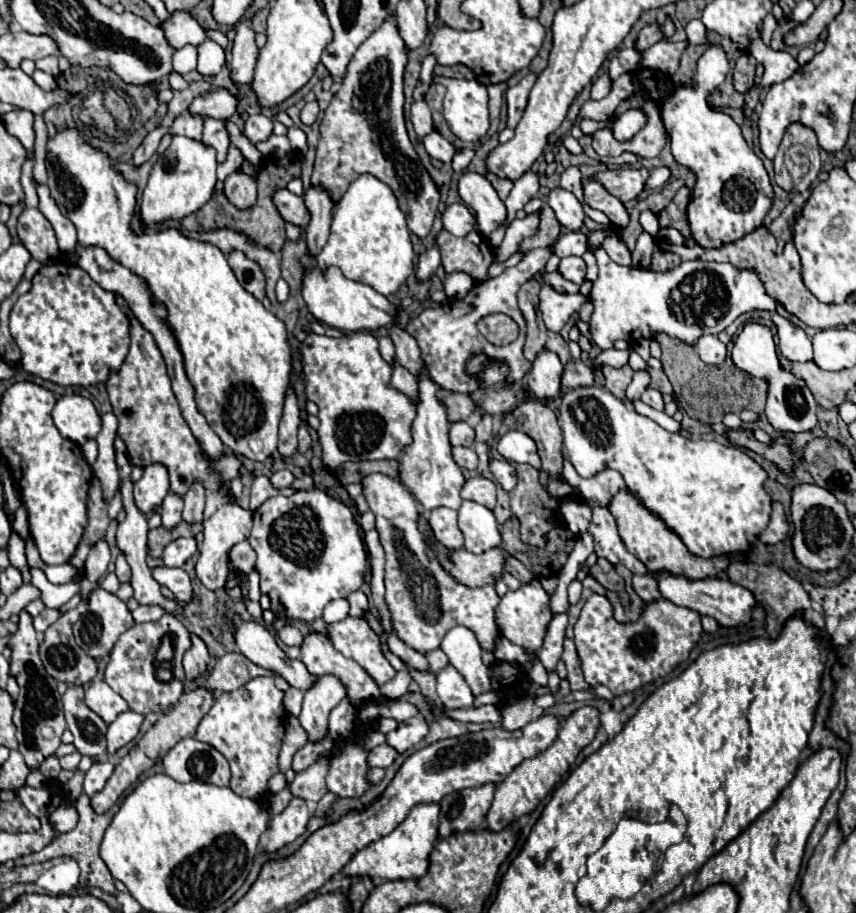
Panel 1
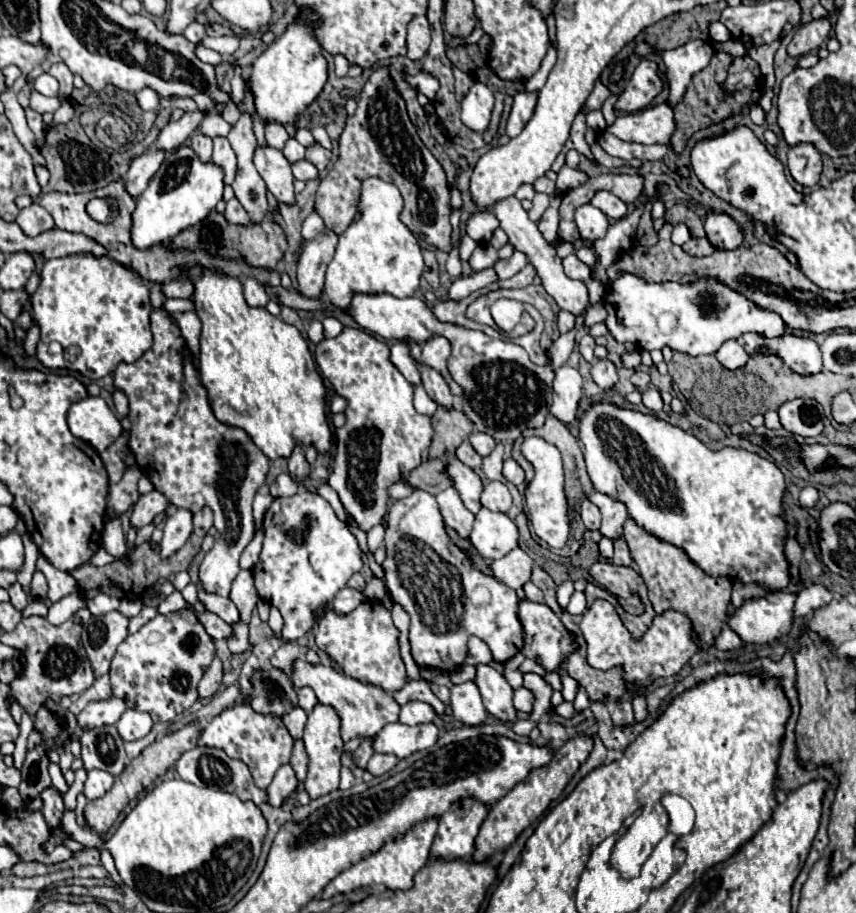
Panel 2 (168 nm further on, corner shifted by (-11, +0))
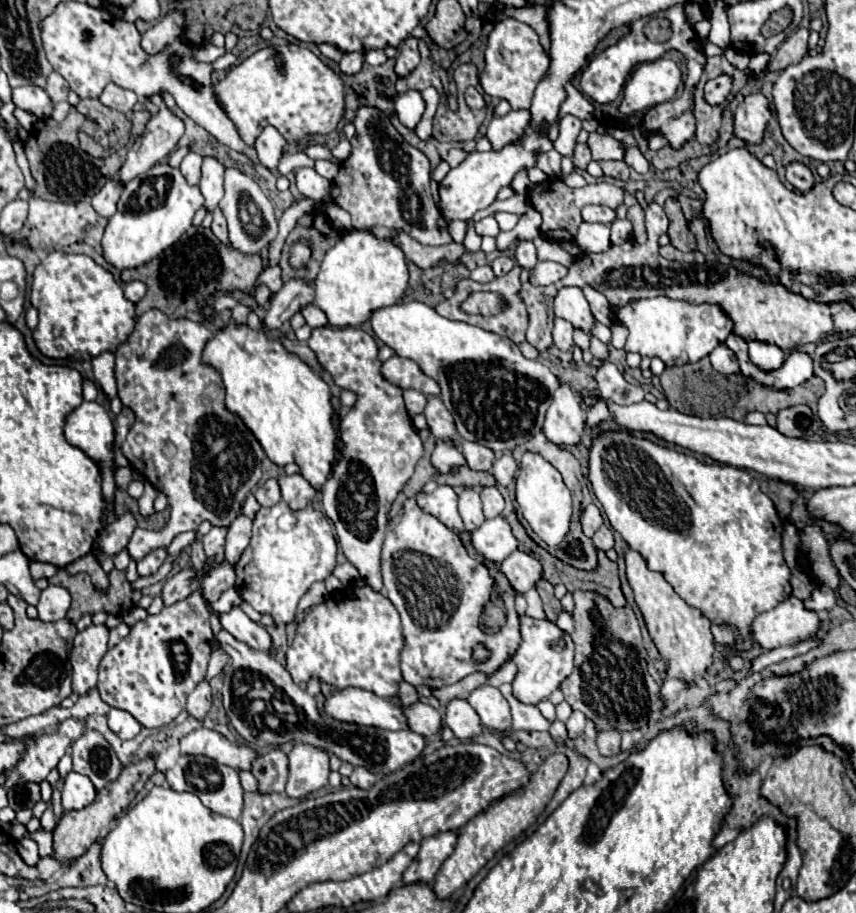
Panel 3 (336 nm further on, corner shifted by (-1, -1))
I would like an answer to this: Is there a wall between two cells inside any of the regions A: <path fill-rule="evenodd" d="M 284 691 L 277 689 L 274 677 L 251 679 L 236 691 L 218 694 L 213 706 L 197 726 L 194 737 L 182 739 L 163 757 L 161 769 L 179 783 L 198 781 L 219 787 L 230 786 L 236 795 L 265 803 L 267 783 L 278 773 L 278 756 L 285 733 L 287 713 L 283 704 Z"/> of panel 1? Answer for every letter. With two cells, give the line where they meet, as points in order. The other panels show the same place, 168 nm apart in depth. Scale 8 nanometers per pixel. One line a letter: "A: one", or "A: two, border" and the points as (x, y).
A: two, border (193, 738), (211, 744), (226, 760), (231, 776), (229, 780), (230, 785)

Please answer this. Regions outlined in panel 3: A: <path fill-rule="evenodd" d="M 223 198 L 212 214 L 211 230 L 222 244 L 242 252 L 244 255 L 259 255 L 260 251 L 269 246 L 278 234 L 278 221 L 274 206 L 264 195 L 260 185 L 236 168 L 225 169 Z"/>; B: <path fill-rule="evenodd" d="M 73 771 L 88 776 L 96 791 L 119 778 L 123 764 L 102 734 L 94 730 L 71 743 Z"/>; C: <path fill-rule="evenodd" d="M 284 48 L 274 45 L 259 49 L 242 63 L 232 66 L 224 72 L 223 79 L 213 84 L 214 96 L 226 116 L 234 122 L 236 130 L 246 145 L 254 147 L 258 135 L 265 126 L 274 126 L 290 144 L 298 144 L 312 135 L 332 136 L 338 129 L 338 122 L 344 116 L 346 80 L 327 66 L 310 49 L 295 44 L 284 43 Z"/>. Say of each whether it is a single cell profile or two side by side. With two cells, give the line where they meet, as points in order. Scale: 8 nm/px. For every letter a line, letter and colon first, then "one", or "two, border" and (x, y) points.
A: two, border (218, 206), (225, 217), (229, 244)
B: one
C: one

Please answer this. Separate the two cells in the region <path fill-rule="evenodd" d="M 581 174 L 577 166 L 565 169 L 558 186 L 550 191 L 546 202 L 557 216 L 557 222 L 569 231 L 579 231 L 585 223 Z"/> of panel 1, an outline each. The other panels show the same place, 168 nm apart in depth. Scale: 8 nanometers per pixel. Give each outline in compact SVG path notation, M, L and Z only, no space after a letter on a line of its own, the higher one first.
M577 166L568 167L561 174L558 186L565 189L565 191L573 192L573 195L583 203L584 185L581 183L581 174L581 170Z
M557 186L550 191L546 204L553 209L557 222L569 231L579 231L585 223L584 204L573 192L565 191Z

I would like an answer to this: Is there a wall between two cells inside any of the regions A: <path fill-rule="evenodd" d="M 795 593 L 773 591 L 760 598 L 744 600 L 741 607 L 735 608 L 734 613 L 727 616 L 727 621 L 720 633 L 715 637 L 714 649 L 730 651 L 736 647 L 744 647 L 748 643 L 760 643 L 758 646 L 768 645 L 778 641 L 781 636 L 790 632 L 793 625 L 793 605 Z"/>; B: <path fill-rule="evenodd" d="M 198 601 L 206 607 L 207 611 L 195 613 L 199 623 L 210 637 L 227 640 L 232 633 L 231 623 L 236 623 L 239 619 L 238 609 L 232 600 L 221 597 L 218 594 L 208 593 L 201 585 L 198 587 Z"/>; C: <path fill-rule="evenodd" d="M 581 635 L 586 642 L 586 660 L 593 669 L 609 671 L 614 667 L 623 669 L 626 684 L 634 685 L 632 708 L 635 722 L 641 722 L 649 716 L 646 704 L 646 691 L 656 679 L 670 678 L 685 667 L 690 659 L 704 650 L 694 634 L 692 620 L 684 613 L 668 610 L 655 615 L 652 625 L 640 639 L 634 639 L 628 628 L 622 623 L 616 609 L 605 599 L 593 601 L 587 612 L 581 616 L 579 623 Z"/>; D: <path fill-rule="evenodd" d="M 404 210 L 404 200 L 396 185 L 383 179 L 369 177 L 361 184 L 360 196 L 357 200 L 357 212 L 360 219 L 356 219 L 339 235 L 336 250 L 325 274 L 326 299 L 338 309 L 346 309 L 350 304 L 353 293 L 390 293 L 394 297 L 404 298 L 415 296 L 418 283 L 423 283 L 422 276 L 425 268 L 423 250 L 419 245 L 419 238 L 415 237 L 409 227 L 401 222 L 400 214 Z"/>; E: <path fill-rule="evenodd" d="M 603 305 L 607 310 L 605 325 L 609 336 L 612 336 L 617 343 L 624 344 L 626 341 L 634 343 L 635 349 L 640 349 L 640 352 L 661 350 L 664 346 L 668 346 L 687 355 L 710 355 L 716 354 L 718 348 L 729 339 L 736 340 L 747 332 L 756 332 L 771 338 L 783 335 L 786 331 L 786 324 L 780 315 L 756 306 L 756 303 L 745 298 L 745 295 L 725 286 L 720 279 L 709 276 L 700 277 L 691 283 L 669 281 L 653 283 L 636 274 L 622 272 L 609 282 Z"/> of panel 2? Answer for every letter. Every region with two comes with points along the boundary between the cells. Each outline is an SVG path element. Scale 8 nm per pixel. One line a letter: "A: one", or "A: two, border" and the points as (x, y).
A: two, border (725, 626), (729, 626), (744, 644)
B: two, border (207, 611), (214, 612), (230, 624)
C: one
D: one
E: one

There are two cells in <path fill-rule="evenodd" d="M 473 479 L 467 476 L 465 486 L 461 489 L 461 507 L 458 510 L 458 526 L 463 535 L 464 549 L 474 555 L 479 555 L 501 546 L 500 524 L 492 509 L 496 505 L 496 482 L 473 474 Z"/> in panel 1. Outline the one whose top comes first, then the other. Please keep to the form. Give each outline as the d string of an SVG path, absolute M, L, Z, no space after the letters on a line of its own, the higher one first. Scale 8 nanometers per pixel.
M473 474L473 479L467 476L465 486L461 489L462 500L479 503L492 510L496 505L496 482Z
M462 500L458 510L458 526L463 535L464 549L479 555L501 546L500 524L492 510L469 500Z

